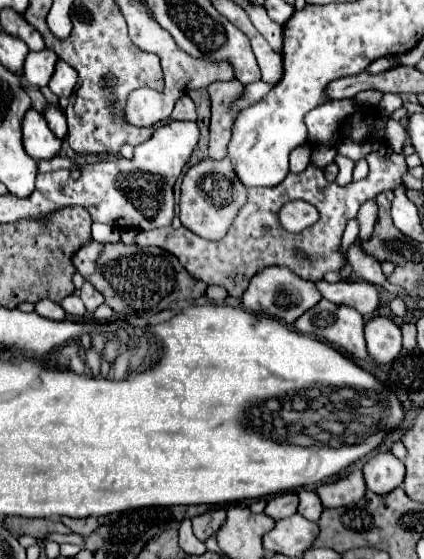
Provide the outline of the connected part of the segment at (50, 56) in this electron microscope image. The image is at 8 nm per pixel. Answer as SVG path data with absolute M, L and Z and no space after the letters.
M51 49L31 51L25 59L25 79L35 87L45 87L53 75L57 59L57 53Z

